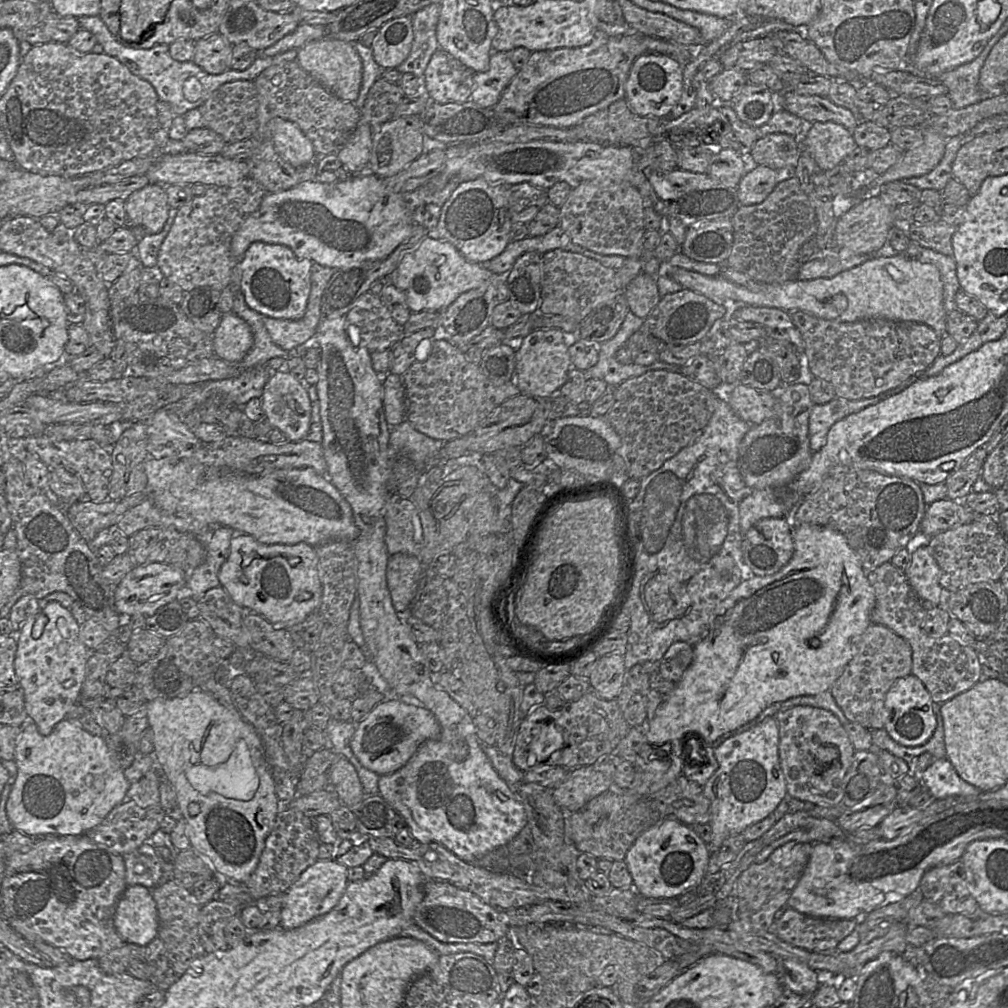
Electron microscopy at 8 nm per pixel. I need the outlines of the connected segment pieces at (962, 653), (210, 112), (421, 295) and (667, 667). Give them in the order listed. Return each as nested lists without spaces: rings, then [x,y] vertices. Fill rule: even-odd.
[[[886,562],[867,572],[867,579],[875,594],[875,604],[870,614],[871,624],[886,626],[907,641],[912,650],[911,674],[921,680],[934,703],[947,702],[982,678],[985,662],[973,648],[948,633],[938,638],[926,634],[922,622],[927,610],[902,570]]]
[[[254,81],[227,82],[200,106],[203,125],[219,134],[227,144],[252,137],[258,128],[258,93]]]
[[[424,237],[418,248],[402,256],[399,266],[391,274],[392,283],[403,293],[412,312],[441,311],[462,293],[489,282],[496,289],[497,303],[508,299],[505,277],[492,273],[479,263],[468,261],[448,241]]]
[[[678,641],[673,643],[659,662],[659,673],[666,681],[678,683],[693,660],[693,646]]]

